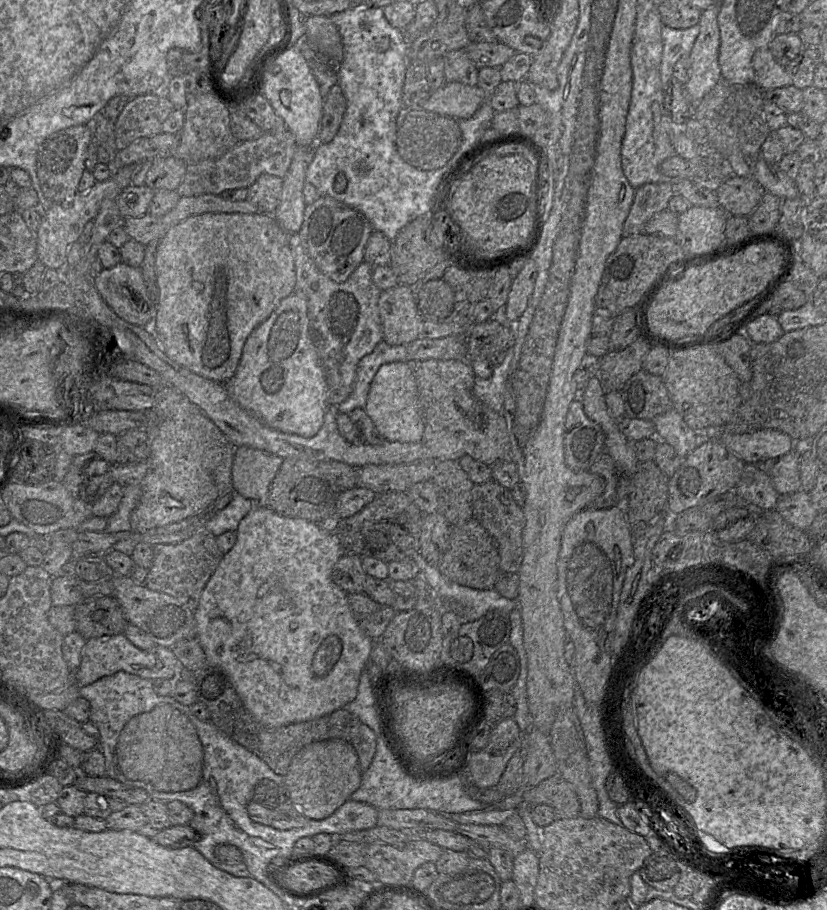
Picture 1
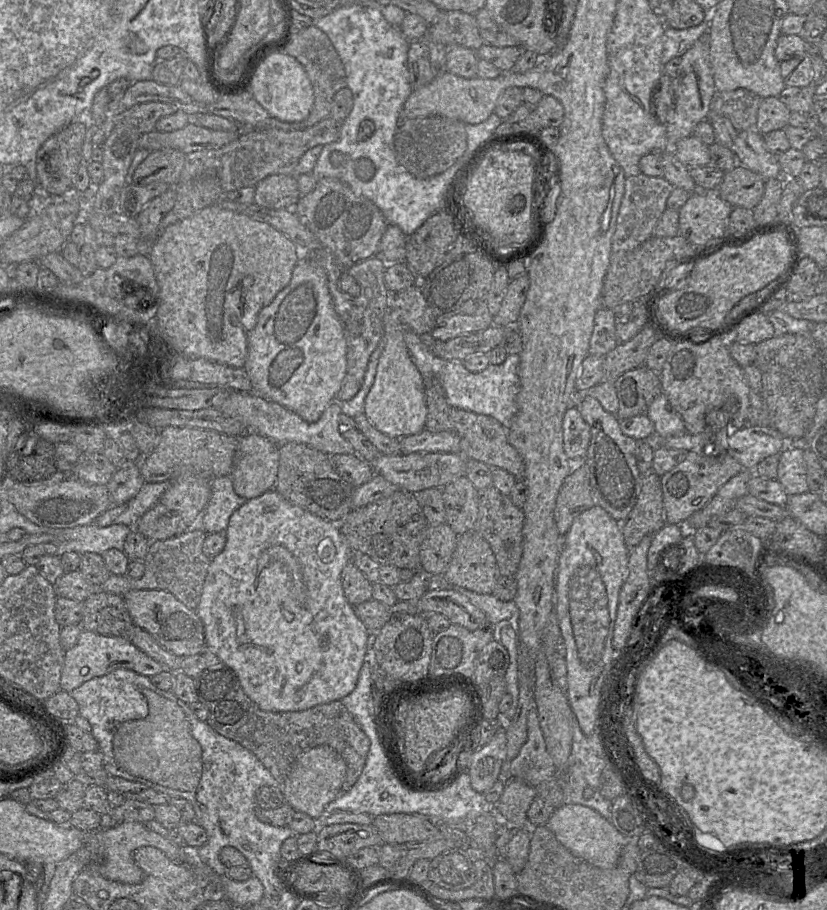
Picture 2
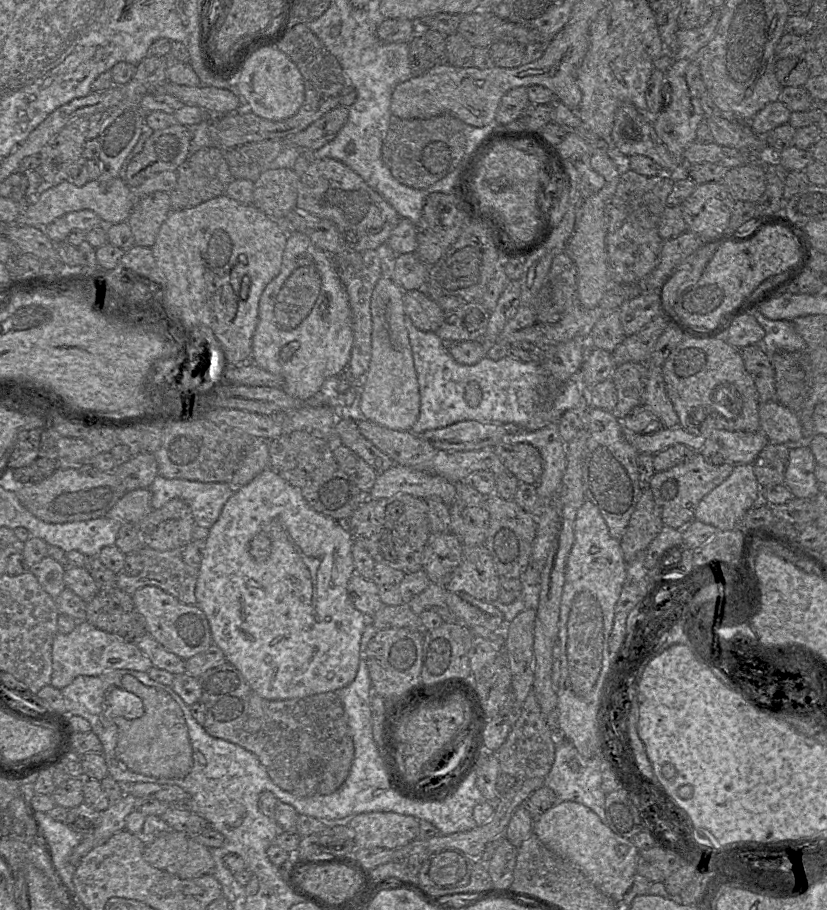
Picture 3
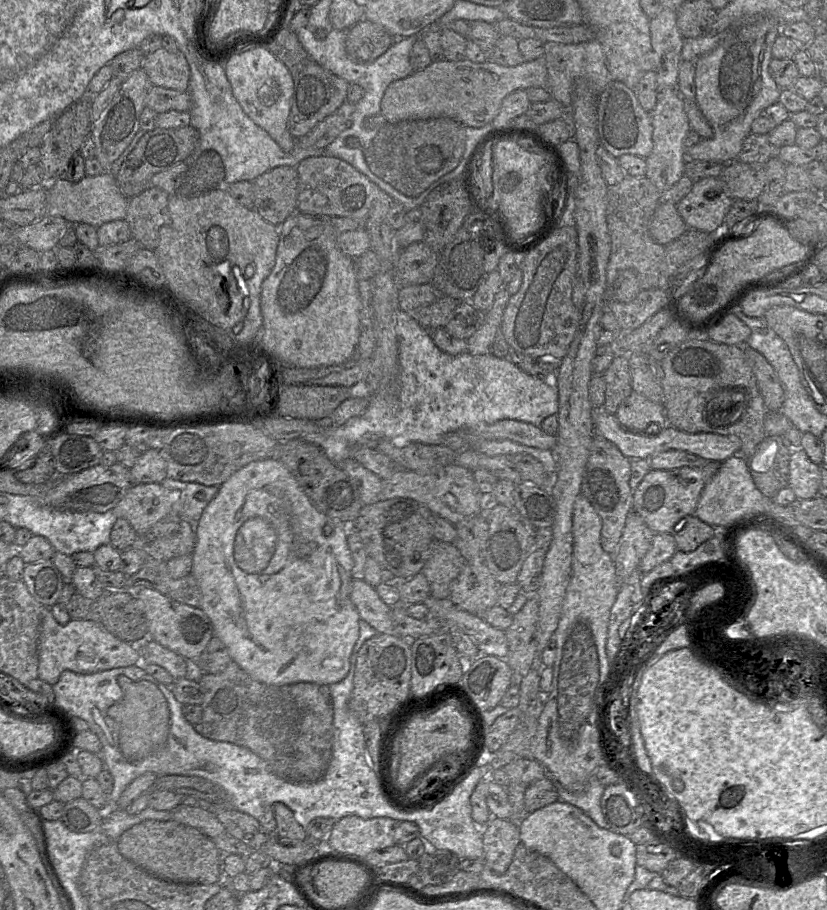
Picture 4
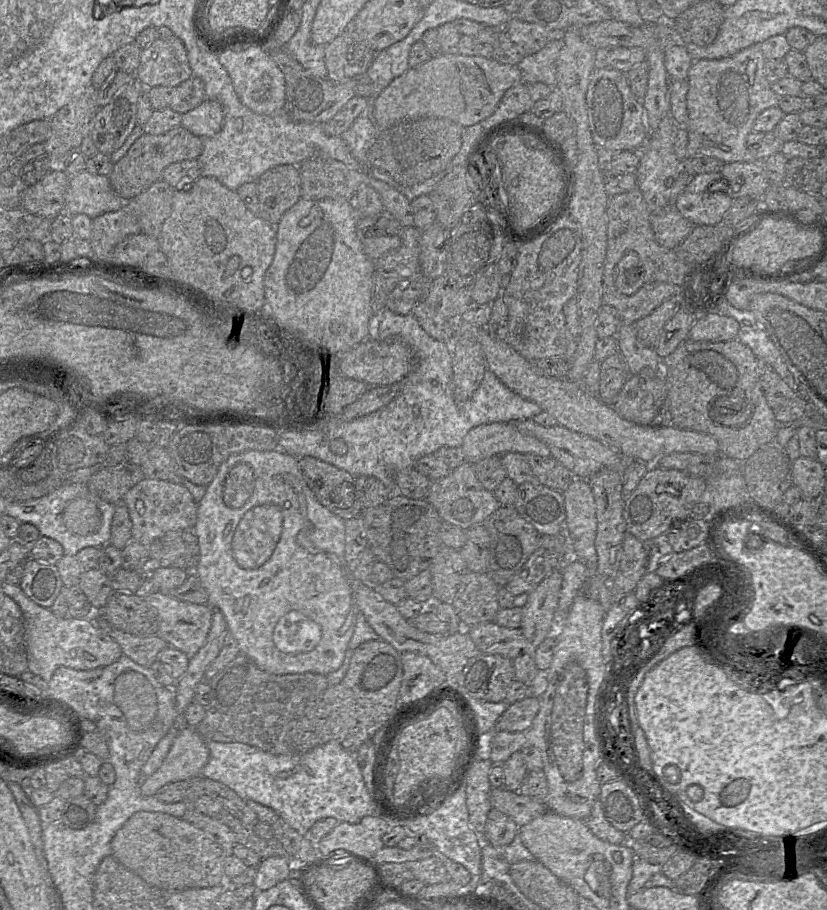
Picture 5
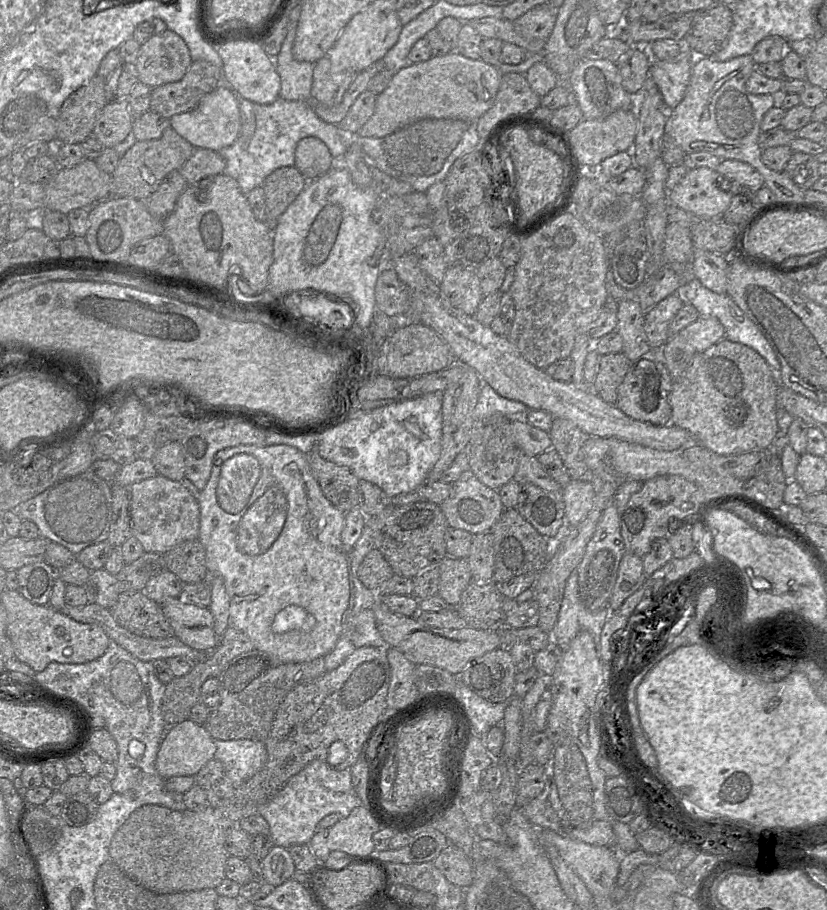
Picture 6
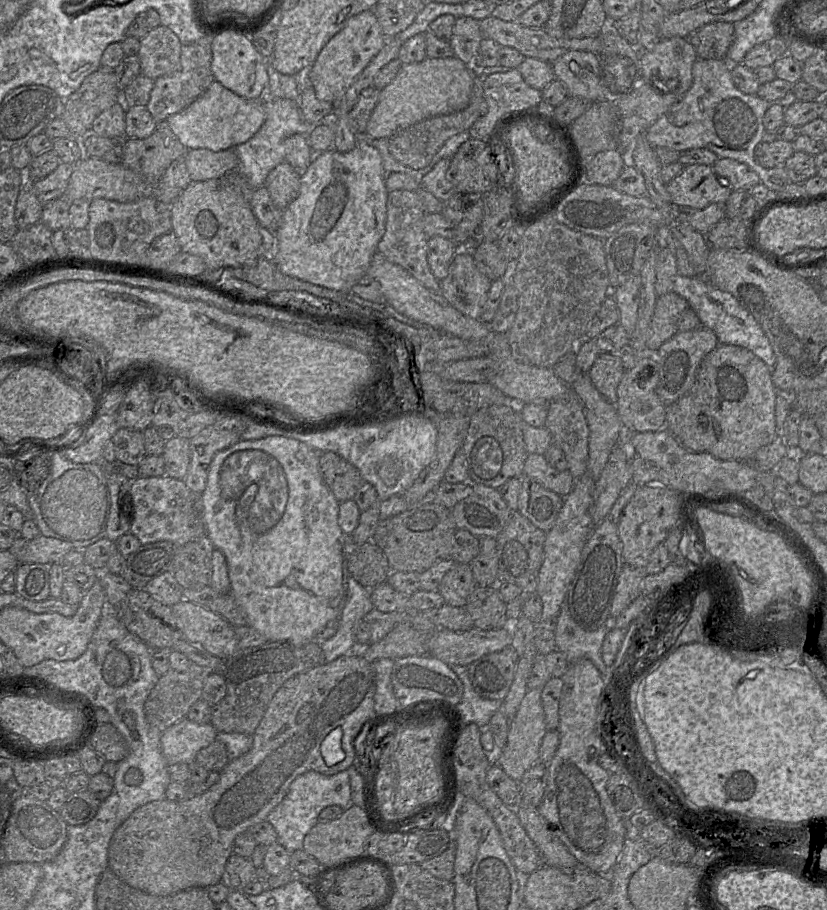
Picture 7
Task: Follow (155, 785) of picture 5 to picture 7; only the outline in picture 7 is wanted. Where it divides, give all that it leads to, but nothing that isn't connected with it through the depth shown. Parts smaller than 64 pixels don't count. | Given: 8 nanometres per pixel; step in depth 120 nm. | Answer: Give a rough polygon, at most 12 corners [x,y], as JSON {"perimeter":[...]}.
{"perimeter":[[184,718],[161,734],[168,765],[189,764],[217,730]]}

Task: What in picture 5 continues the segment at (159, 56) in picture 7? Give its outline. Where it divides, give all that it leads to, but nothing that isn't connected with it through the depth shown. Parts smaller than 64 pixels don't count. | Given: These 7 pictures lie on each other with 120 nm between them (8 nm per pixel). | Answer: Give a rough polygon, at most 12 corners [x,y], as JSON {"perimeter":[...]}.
{"perimeter":[[175,35],[142,49],[135,78],[145,88],[174,87],[192,74]]}

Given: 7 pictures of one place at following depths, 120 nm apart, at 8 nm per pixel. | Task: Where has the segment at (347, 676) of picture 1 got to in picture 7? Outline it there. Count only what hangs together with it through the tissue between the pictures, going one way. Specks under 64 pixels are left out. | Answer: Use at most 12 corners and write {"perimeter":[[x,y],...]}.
{"perimeter":[[240,440],[209,466],[205,539],[267,641],[314,641],[351,542],[319,452]]}

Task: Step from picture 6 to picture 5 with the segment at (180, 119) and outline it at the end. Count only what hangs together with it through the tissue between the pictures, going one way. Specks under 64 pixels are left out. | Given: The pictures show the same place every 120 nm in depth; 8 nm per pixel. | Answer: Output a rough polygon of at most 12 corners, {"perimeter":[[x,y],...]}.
{"perimeter":[[205,100],[182,115],[181,126],[202,139],[217,134],[221,104]]}

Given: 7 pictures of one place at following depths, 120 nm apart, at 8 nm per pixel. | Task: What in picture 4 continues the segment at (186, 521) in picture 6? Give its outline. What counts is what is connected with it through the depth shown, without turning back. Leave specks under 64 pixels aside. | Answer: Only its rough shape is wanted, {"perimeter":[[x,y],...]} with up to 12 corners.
{"perimeter":[[132,484],[112,510],[137,534],[178,516],[180,490]]}

